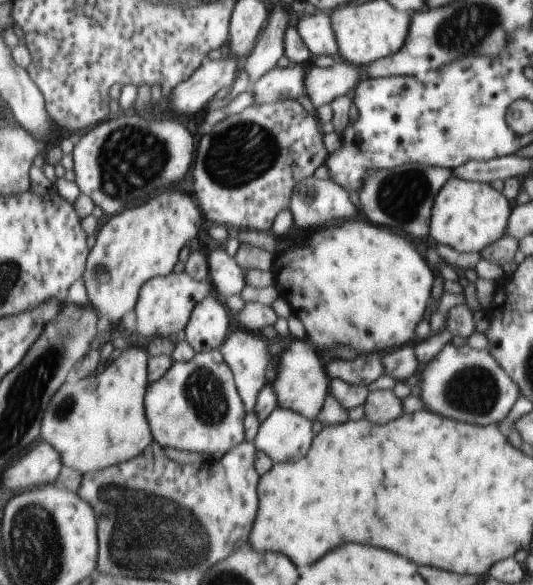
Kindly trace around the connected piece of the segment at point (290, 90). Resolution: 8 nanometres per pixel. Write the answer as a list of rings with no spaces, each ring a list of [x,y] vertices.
[[[293,64],[286,68],[271,68],[257,82],[249,84],[247,90],[253,97],[251,104],[271,104],[277,100],[296,99],[306,112],[316,114],[315,108],[303,92],[303,80],[308,66],[309,64]]]

